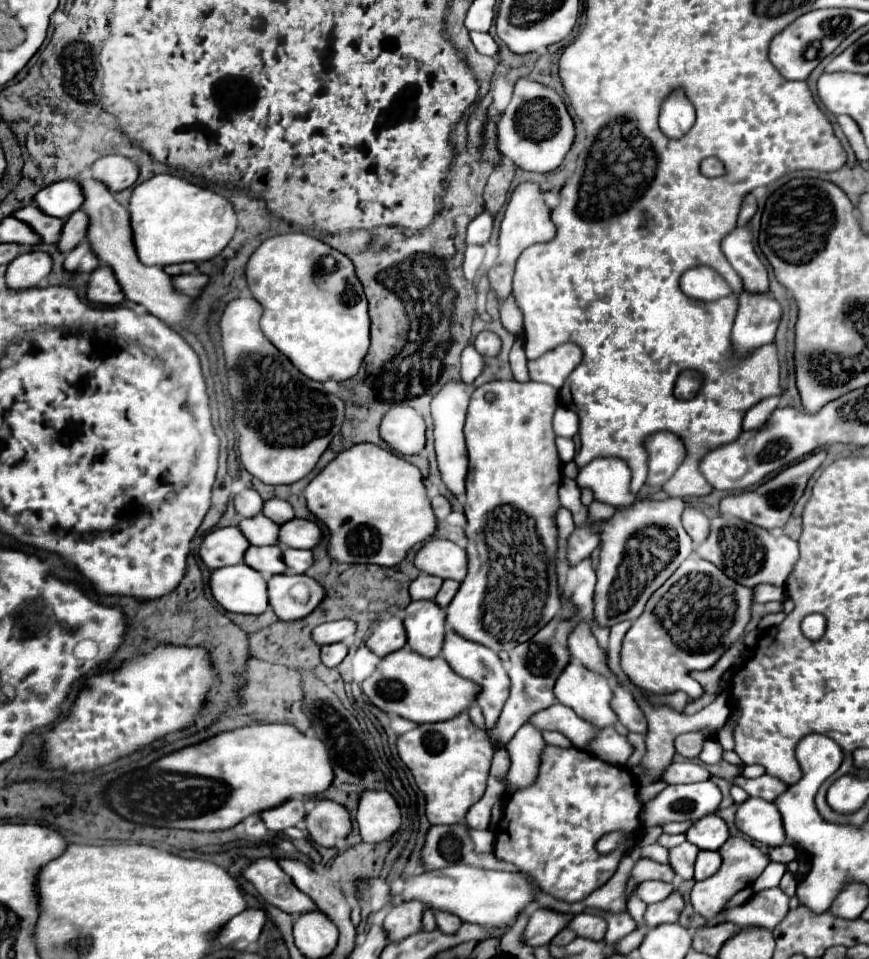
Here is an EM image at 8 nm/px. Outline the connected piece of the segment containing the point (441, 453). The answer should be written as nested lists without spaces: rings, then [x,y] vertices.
[[[450,380],[436,392],[436,396],[430,402],[430,414],[434,420],[434,450],[438,458],[440,476],[446,488],[454,496],[460,496],[464,492],[466,474],[468,474],[468,450],[466,450],[466,440],[464,440],[462,430],[464,430],[466,410],[470,404],[470,392],[472,392],[470,386],[464,384],[462,380]]]

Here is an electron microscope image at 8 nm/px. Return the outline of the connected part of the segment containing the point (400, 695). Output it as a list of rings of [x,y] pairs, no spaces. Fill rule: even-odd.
[[[406,648],[384,656],[374,674],[362,682],[362,690],[380,710],[394,712],[416,724],[456,718],[462,710],[468,710],[470,702],[478,696],[476,684],[458,676],[442,656],[424,658]]]

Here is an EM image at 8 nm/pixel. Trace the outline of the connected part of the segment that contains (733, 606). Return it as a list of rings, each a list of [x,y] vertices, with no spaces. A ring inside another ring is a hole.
[[[692,554],[658,588],[658,592],[650,596],[644,614],[626,632],[620,652],[622,670],[642,690],[654,694],[672,694],[676,690],[684,690],[692,700],[700,698],[704,690],[694,678],[688,676],[688,672],[710,668],[744,632],[744,626],[750,620],[750,604],[752,598],[748,588],[726,578],[726,574],[722,574],[722,570],[712,562]]]

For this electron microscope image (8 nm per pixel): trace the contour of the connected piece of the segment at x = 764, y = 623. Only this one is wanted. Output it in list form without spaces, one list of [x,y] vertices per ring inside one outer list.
[[[784,612],[766,614],[766,616],[762,616],[762,620],[760,620],[760,624],[758,624],[758,630],[768,630],[768,628],[772,628],[772,626],[780,624],[784,618],[786,618],[786,614],[784,614]]]

